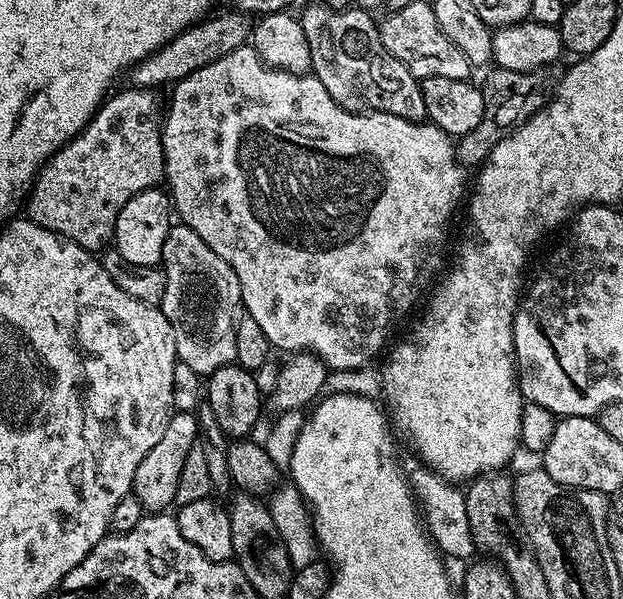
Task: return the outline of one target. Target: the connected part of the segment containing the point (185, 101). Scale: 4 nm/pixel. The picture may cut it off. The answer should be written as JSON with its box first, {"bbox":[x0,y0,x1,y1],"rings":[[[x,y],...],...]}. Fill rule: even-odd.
{"bbox":[161,45,467,372],"rings":[[[249,45],[227,53],[227,57],[219,57],[219,61],[211,61],[211,65],[203,65],[203,69],[179,80],[172,91],[173,96],[169,103],[167,99],[163,111],[161,132],[165,158],[164,182],[169,183],[167,191],[176,218],[195,229],[195,233],[199,233],[199,237],[203,237],[203,241],[207,241],[207,245],[211,245],[211,249],[215,249],[215,253],[219,253],[219,257],[223,257],[223,261],[235,269],[235,277],[239,277],[241,286],[244,314],[255,317],[259,329],[263,329],[263,334],[267,336],[270,348],[277,350],[278,347],[281,351],[287,351],[285,353],[312,352],[330,372],[353,371],[370,366],[374,362],[373,358],[381,350],[386,350],[389,327],[395,326],[417,302],[422,302],[423,296],[434,286],[446,266],[445,246],[449,243],[449,222],[467,195],[467,171],[459,158],[454,140],[447,132],[428,121],[412,123],[382,111],[366,110],[358,113],[343,109],[333,100],[331,93],[323,89],[323,81],[319,81],[316,75],[296,75],[290,71],[266,67]]]}

